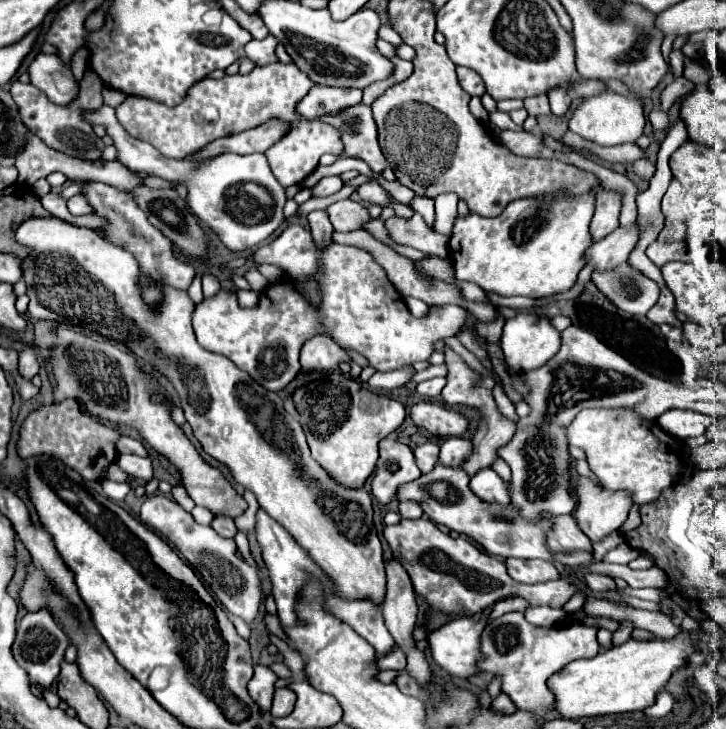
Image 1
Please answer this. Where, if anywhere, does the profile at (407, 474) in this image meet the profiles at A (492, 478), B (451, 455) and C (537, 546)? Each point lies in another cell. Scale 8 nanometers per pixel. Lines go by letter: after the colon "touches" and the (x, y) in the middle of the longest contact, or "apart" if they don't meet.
A: apart
B: apart
C: touches (406, 482)

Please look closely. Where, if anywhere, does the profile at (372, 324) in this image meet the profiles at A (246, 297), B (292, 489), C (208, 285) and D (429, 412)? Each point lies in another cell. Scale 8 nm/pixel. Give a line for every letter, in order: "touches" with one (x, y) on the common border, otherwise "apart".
A: touches (247, 308)
B: touches (226, 356)
C: touches (212, 294)
D: apart

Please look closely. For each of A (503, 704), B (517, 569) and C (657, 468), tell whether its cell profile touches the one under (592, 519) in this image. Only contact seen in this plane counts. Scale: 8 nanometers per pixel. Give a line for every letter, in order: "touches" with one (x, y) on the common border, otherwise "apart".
A: apart
B: apart
C: touches (620, 489)

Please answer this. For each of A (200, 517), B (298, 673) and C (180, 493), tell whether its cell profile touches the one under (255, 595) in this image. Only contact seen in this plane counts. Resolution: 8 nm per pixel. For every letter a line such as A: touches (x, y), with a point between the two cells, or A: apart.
A: touches (198, 522)
B: apart
C: touches (178, 504)

